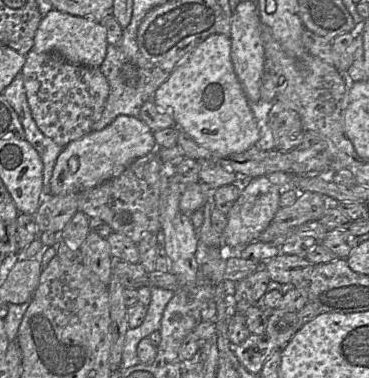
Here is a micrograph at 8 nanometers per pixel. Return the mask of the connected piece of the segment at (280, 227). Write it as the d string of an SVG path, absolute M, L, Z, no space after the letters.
M304 192L294 204L278 209L271 223L259 235L257 241L271 243L293 227L310 221L319 221L325 211L324 195Z

